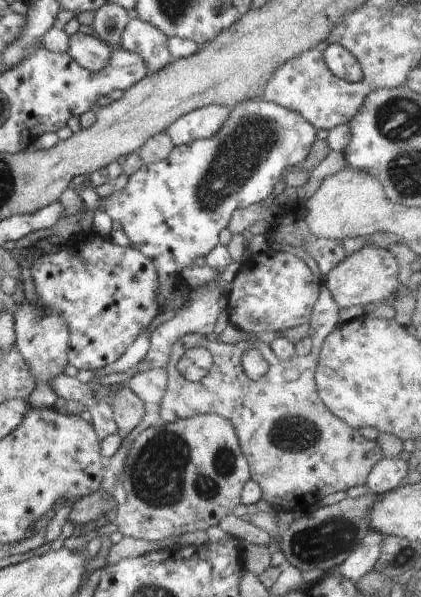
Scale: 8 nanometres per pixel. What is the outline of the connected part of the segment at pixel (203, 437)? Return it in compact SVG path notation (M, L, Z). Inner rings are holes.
M203 414L180 419L177 423L164 423L161 427L149 426L137 435L125 457L121 484L127 499L116 507L117 516L112 520L116 522L119 534L148 542L161 542L193 531L205 532L233 514L233 509L241 503L243 486L249 480L248 461L241 451L236 429L228 419L217 414Z

